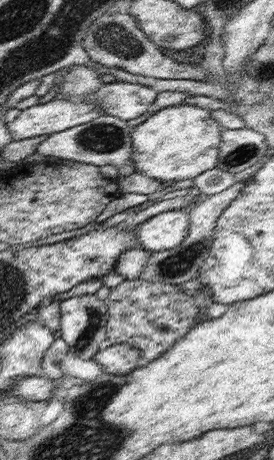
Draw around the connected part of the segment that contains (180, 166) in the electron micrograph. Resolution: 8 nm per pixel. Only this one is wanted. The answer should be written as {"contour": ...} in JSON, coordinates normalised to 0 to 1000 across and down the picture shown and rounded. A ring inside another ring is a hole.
{"contour":[[[650,228],[569,246],[489,276],[478,289],[493,372],[577,389],[588,407],[617,398],[708,389],[792,363],[803,291],[818,285],[770,254],[770,241],[708,228]]]}

